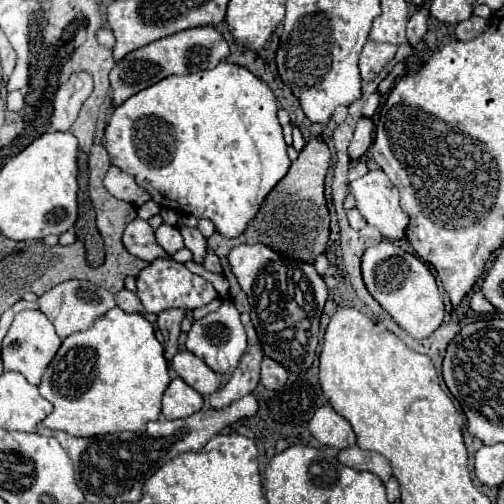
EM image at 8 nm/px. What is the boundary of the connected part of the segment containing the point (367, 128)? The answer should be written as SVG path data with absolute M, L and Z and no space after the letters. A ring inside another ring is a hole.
M361 117L357 127L355 127L355 135L353 135L353 141L349 145L349 157L351 161L359 161L367 149L371 147L373 143L373 125L371 125L371 119L367 117Z

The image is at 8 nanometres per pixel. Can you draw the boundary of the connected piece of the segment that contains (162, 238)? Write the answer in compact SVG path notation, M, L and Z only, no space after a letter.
M161 225L161 227L155 231L155 235L157 235L157 243L159 243L169 255L173 255L175 251L183 249L183 237L181 237L181 233L179 233L177 227L173 227L173 225Z

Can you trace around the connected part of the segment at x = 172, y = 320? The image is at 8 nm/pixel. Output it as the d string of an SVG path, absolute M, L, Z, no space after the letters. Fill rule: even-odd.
M167 309L163 313L159 313L157 317L157 327L161 329L165 341L163 341L163 349L165 349L165 359L171 361L177 353L177 337L179 337L179 325L181 319L185 317L183 309Z

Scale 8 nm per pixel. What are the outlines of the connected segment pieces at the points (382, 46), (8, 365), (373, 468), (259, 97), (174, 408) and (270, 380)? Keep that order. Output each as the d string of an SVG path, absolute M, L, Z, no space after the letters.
M367 41L363 51L361 51L361 59L359 59L359 71L361 71L361 79L365 83L373 81L381 69L395 57L397 47L389 45L389 43L375 43L375 41Z
M21 311L15 315L5 339L3 339L3 365L7 371L23 373L31 385L39 385L41 377L61 347L63 339L55 333L51 321L41 311Z
M357 445L355 447L347 447L343 451L339 451L339 463L355 469L355 471L369 471L375 473L383 483L387 483L391 479L391 465L389 461L373 451L363 451Z
M221 61L217 67L189 73L169 75L163 81L139 91L119 105L105 127L107 151L111 163L131 173L155 203L181 215L207 217L225 237L237 237L259 211L267 193L287 175L289 157L277 121L277 101L267 83L257 79L245 67Z
M175 377L163 395L163 415L167 419L183 419L203 407L203 397L191 389L181 377Z
M265 357L261 361L261 383L267 387L267 389L281 389L285 383L287 383L287 371L275 363L273 359Z

